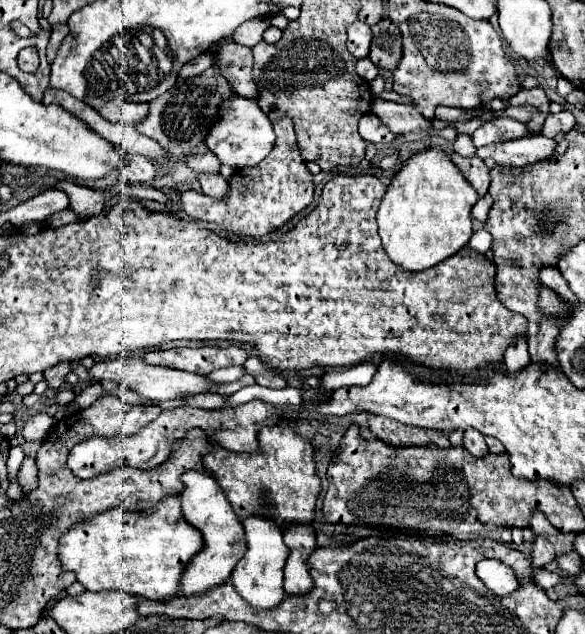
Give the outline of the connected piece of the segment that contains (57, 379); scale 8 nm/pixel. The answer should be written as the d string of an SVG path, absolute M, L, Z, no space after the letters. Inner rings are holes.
M65 361L65 363L59 363L59 365L51 367L51 369L47 369L43 375L45 375L51 389L61 389L69 371L71 371L71 363Z

